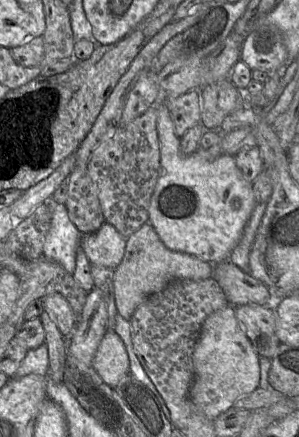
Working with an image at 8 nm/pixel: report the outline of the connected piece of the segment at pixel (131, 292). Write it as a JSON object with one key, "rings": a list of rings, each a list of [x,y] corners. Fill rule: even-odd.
{"rings":[[[150,223],[143,224],[126,241],[124,258],[115,269],[113,292],[118,314],[131,320],[140,305],[152,294],[163,290],[176,279],[205,280],[214,275],[214,264],[196,256],[167,248]]]}

